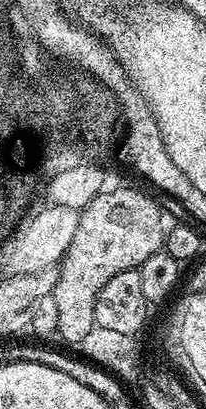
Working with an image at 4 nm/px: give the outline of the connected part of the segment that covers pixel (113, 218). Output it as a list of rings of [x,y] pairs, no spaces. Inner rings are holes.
[[[111,190],[99,193],[96,198],[81,210],[77,233],[73,235],[73,244],[69,244],[67,254],[58,267],[59,279],[56,282],[53,297],[57,304],[58,337],[63,337],[70,344],[76,344],[95,327],[95,309],[97,292],[117,276],[117,272],[134,270],[142,262],[149,260],[165,246],[165,225],[159,206],[147,194],[139,190]]]

